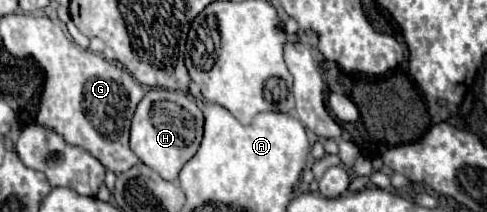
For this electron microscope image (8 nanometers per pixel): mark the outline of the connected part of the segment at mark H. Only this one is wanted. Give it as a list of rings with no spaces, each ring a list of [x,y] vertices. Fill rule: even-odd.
[[[152,88],[144,94],[132,116],[130,148],[146,166],[150,166],[162,178],[174,182],[182,166],[198,152],[198,146],[202,142],[202,130],[204,114],[192,100],[188,100],[178,90]]]

